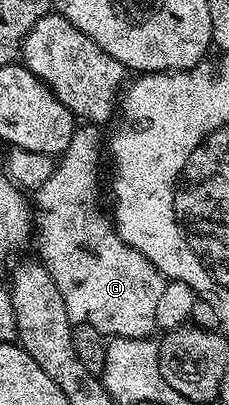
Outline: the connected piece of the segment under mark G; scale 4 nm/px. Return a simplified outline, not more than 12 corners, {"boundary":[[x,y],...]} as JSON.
{"boundary":[[82,123],[32,193],[74,325],[149,338],[167,278],[98,210]]}

